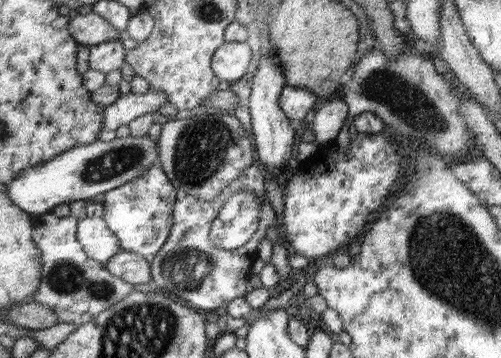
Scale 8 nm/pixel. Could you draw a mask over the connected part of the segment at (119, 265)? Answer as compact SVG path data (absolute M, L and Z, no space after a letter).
M120 250L105 268L129 284L152 284L150 262L138 253Z

